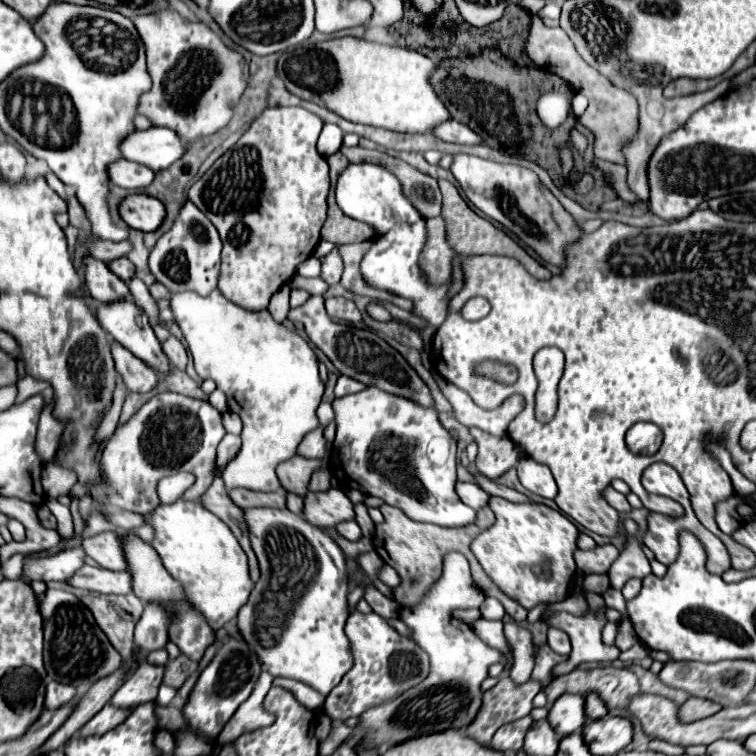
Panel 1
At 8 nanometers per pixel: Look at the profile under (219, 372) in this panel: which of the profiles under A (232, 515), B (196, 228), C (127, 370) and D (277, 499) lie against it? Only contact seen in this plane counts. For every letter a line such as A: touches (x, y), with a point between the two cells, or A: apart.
A: touches (224, 483)
B: touches (195, 292)
C: apart
D: touches (255, 490)

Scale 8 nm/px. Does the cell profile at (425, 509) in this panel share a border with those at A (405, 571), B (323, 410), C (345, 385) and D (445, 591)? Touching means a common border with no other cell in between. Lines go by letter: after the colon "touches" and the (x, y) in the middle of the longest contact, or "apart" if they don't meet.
A: touches (431, 522)
B: touches (333, 410)
C: touches (351, 393)
D: apart

